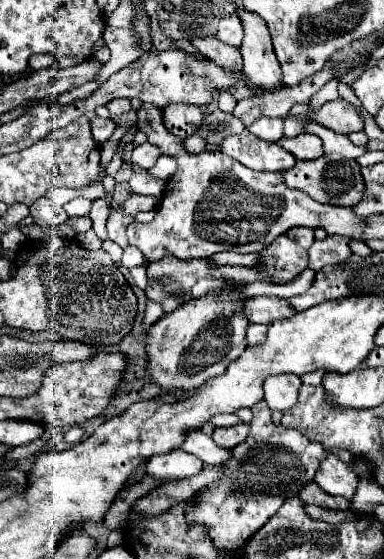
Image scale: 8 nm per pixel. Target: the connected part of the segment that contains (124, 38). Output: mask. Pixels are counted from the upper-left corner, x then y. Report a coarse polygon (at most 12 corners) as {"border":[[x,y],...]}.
{"border":[[132,28],[104,30],[112,56],[94,78],[102,84],[142,56]]}

